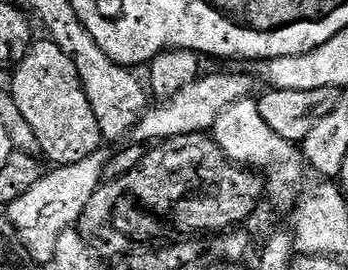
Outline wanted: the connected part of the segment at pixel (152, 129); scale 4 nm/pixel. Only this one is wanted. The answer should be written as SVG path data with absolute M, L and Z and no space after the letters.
M211 73L208 77L200 75L167 101L148 108L147 112L143 114L143 118L132 129L130 140L135 143L151 143L156 139L189 135L190 133L207 133L214 130L221 111L225 111L225 107L229 107L241 99L252 96L251 88L254 85L254 79L246 77L243 73Z

